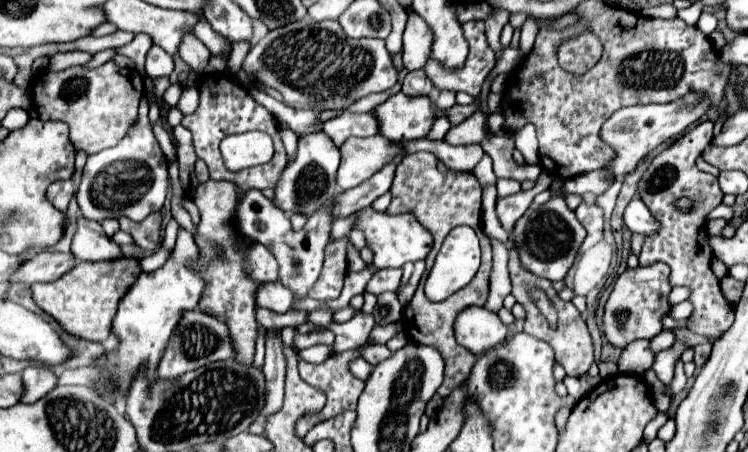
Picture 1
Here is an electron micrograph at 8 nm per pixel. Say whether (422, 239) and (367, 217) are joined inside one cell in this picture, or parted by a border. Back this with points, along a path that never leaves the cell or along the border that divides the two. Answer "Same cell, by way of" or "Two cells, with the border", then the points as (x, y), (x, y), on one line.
Same cell, by way of (387, 222)

